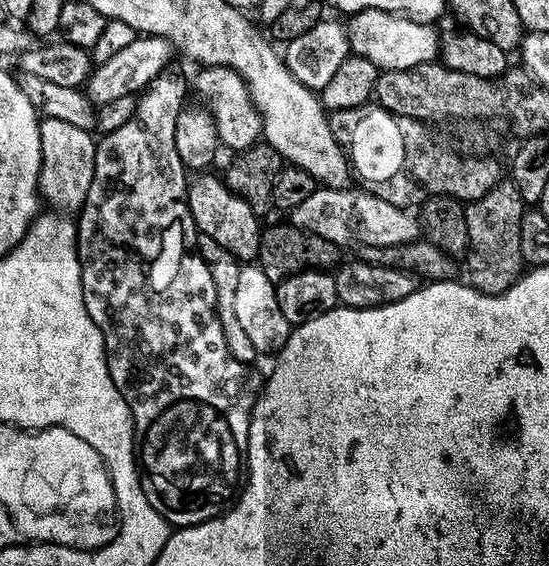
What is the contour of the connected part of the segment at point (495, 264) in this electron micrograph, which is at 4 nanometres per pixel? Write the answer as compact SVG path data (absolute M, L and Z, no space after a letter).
M503 180L497 188L466 206L468 248L464 265L469 285L485 294L503 294L524 273L522 224L524 203L513 181Z

